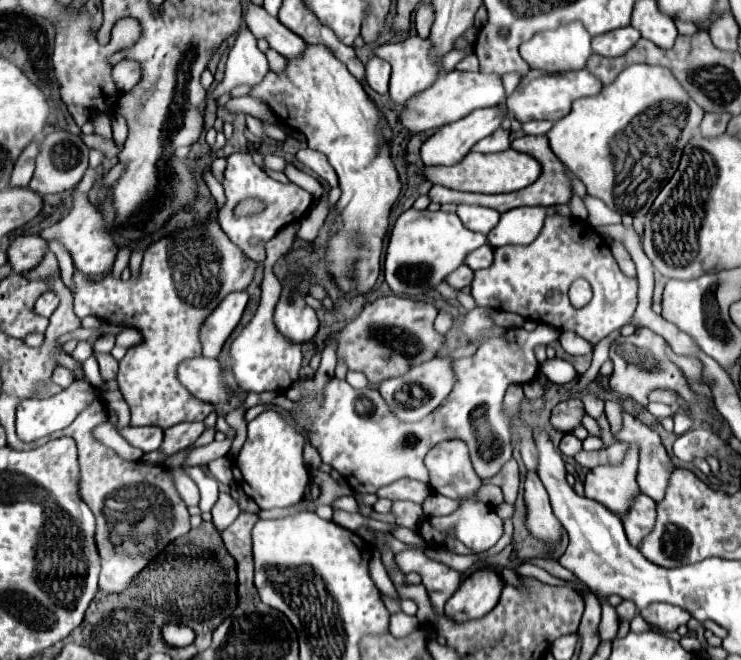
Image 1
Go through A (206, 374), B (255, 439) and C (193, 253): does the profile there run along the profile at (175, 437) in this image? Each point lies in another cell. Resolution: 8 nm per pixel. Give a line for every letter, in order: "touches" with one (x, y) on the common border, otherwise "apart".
A: apart
B: apart
C: touches (183, 421)

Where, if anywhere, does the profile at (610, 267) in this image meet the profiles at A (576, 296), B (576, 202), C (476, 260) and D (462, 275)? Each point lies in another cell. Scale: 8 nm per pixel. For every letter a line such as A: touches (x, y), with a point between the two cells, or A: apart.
A: touches (590, 288)
B: touches (578, 217)
C: touches (489, 264)
D: touches (472, 279)

